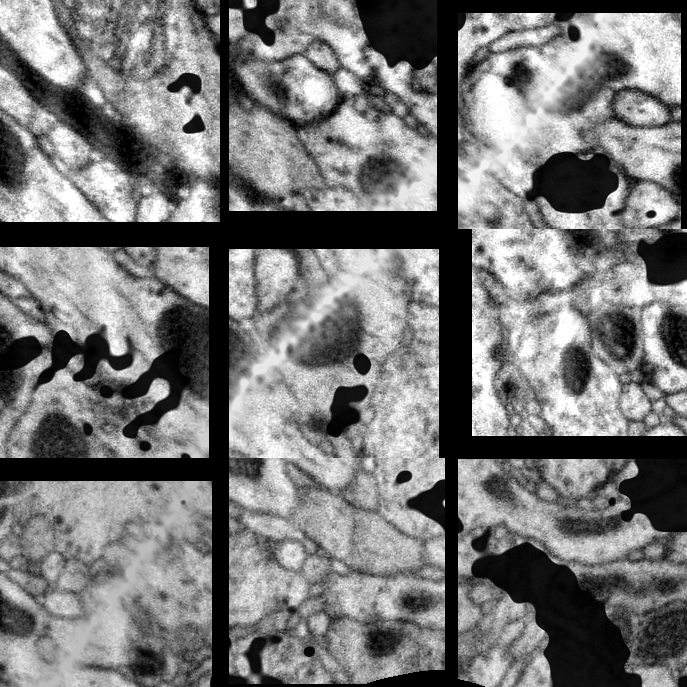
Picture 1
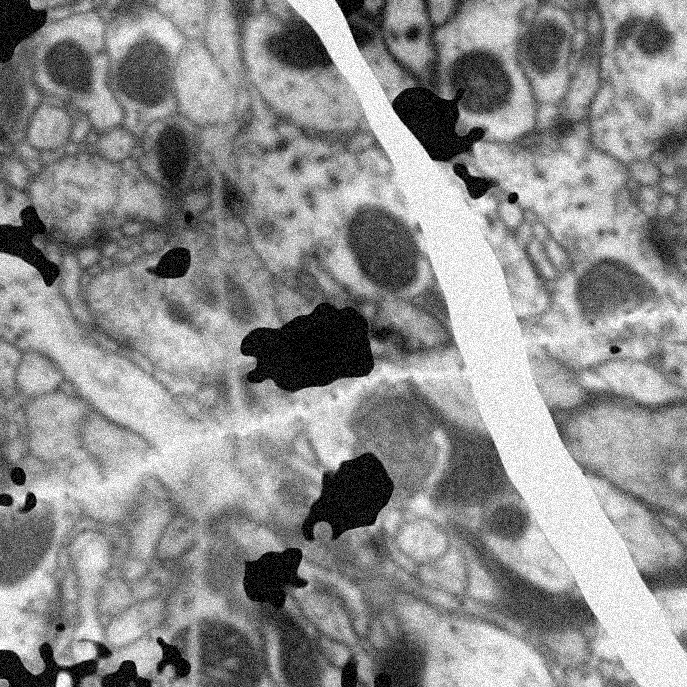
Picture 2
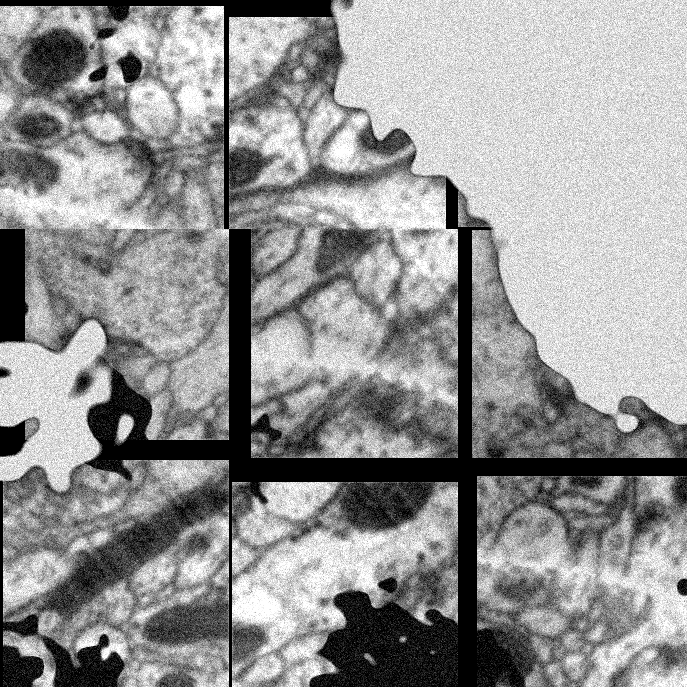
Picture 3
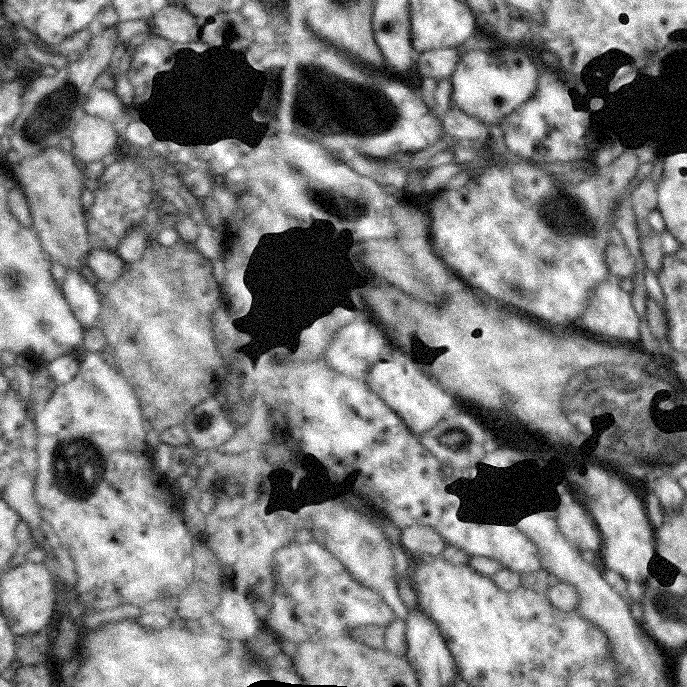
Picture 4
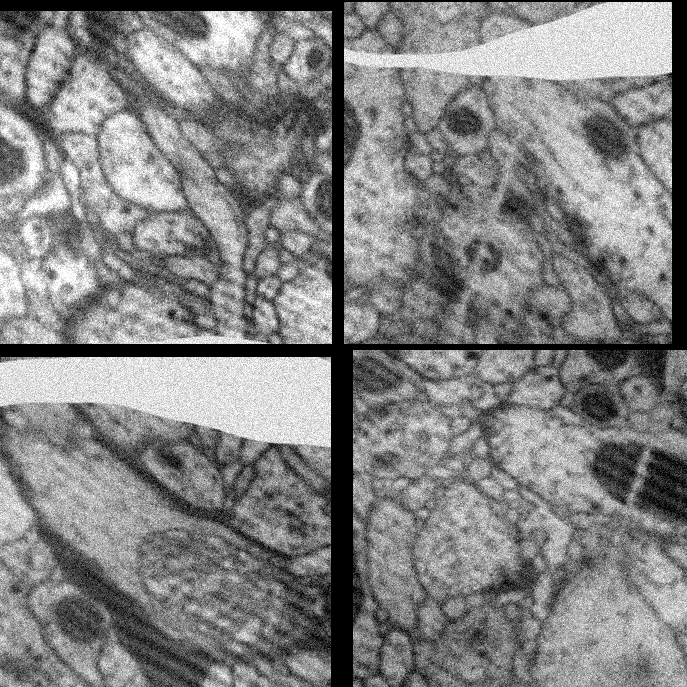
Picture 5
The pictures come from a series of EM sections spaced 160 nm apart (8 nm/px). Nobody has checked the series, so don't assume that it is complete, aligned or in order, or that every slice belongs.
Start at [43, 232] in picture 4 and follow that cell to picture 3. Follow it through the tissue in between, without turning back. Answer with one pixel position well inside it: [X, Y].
[215, 369]

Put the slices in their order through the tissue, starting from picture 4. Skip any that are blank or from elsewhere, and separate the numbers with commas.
4, 5, 3, 1, 2

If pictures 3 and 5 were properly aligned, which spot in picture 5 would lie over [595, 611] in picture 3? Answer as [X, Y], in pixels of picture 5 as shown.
[275, 208]

